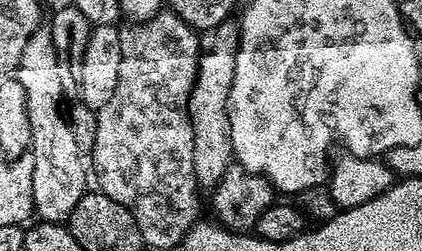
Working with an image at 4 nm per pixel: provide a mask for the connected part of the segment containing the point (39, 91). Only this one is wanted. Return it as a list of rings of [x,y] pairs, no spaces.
[[[39,28],[35,30],[34,34],[29,40],[24,44],[24,52],[20,52],[20,60],[18,61],[18,68],[16,71],[16,77],[24,88],[26,93],[26,107],[28,108],[28,120],[32,124],[32,140],[30,141],[29,153],[34,155],[34,167],[32,168],[32,200],[34,201],[35,215],[45,222],[61,222],[67,221],[69,216],[76,204],[80,204],[82,195],[87,193],[88,186],[86,186],[86,178],[88,182],[88,166],[84,161],[83,151],[76,148],[76,139],[72,137],[72,128],[70,127],[67,115],[64,113],[64,106],[62,110],[62,102],[64,103],[64,95],[62,89],[60,88],[60,71],[57,70],[56,65],[56,50],[52,44],[52,36],[50,35],[49,29]]]

